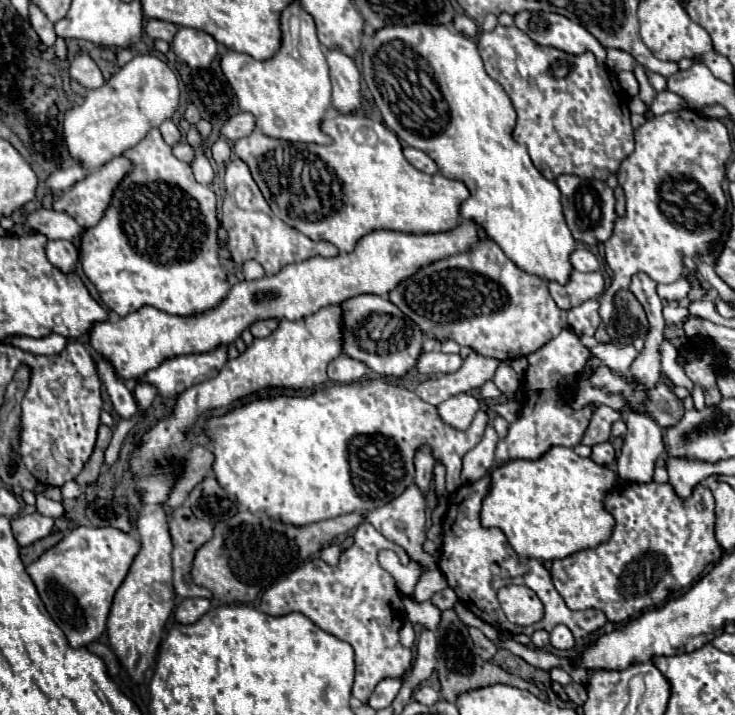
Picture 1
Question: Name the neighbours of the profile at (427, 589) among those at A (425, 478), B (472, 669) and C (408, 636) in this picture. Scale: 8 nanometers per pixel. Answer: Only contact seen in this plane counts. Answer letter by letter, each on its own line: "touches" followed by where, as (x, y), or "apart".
A: apart
B: apart
C: apart

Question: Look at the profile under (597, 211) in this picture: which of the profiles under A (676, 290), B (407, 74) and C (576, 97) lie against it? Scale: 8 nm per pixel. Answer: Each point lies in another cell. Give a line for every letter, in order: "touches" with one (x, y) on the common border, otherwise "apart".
A: apart
B: touches (563, 214)
C: touches (580, 177)

